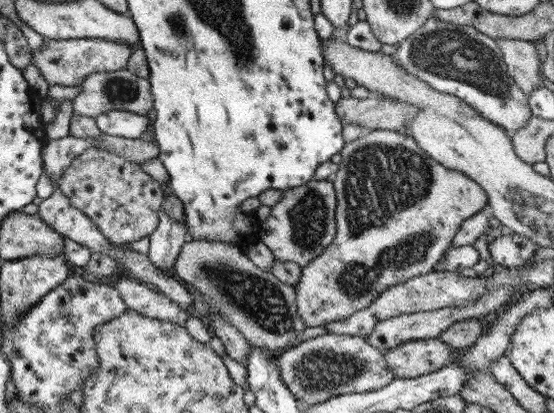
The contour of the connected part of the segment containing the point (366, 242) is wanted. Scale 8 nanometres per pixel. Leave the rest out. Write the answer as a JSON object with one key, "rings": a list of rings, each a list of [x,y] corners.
{"rings":[[[385,129],[368,131],[363,137],[359,137],[353,142],[344,143],[344,148],[340,154],[343,160],[339,164],[337,173],[331,179],[336,192],[335,239],[323,251],[323,254],[314,258],[307,266],[302,267],[301,278],[294,287],[296,290],[296,307],[299,316],[306,322],[306,327],[321,326],[326,324],[326,322],[349,318],[354,312],[367,308],[374,300],[377,300],[378,296],[381,296],[384,290],[401,284],[410,278],[429,273],[436,262],[441,260],[452,245],[453,238],[458,234],[463,221],[477,214],[488,204],[488,196],[485,189],[463,173],[447,169],[435,161],[408,134],[403,136],[397,131]]]}

